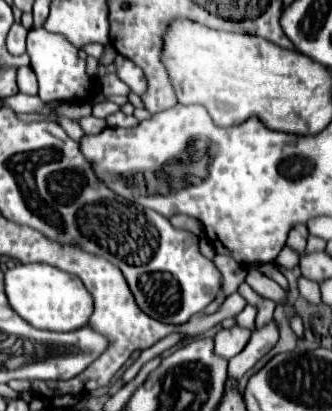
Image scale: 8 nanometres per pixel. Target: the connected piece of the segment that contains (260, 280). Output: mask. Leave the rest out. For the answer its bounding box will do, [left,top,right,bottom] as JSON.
[246,268,284,302]

